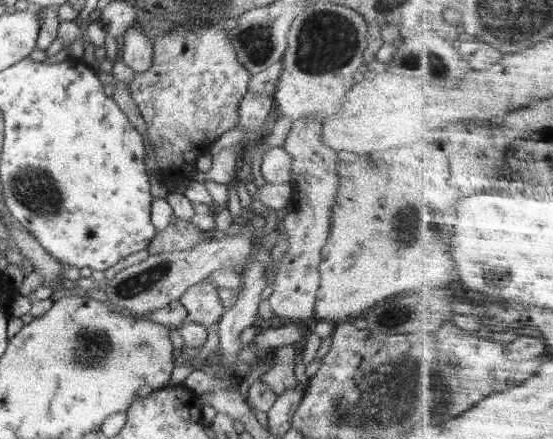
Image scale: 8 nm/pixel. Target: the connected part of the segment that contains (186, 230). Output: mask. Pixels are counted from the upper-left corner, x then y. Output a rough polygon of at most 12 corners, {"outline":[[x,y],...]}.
{"outline":[[173,217],[149,255],[183,251],[205,241],[190,221]]}

